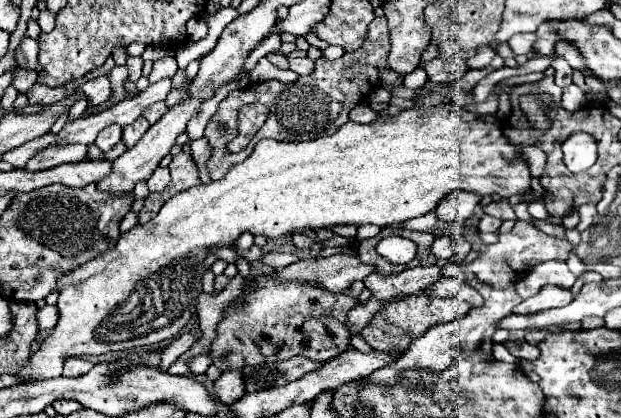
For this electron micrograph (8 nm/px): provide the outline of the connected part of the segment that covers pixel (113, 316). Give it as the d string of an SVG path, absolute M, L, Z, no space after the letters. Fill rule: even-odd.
M453 102L431 108L409 108L373 124L347 122L335 134L309 142L275 142L263 138L257 142L251 156L241 164L235 164L225 178L175 194L163 204L155 218L123 232L115 248L101 252L95 260L89 260L71 272L65 272L57 280L57 326L17 376L23 382L31 376L47 380L61 376L63 362L69 356L127 352L137 350L139 346L173 340L193 318L195 300L203 292L201 278L207 270L205 258L213 248L233 246L243 232L279 240L295 232L339 224L375 224L385 228L393 222L433 212L439 200L455 190L477 192L481 196L499 194L501 198L523 194L529 188L529 166L520 152L519 148L507 142L499 124L487 124L479 114L465 112Z

